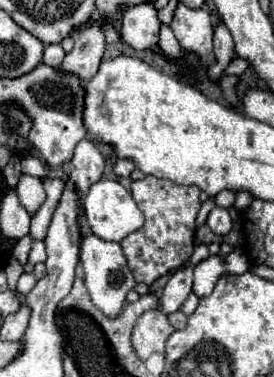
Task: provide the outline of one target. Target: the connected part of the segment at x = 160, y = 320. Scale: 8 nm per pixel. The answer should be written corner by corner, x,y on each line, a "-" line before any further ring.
148,310
132,328
132,346
140,360
146,360
150,354
164,354
164,344
174,332
174,326
168,322
168,316
160,310

